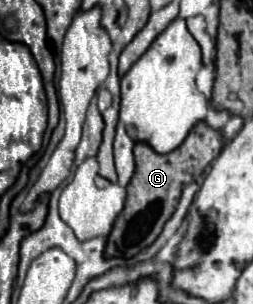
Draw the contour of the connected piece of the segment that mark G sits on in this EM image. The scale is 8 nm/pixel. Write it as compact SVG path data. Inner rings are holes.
M197 123L183 145L167 155L155 153L149 145L135 145L135 175L127 185L127 199L121 215L117 217L113 231L105 245L105 259L123 257L131 259L137 253L145 251L161 233L163 223L173 215L177 201L181 197L181 189L187 183L193 183L201 177L205 167L219 155L223 147L223 137L217 131L211 131L205 123Z

